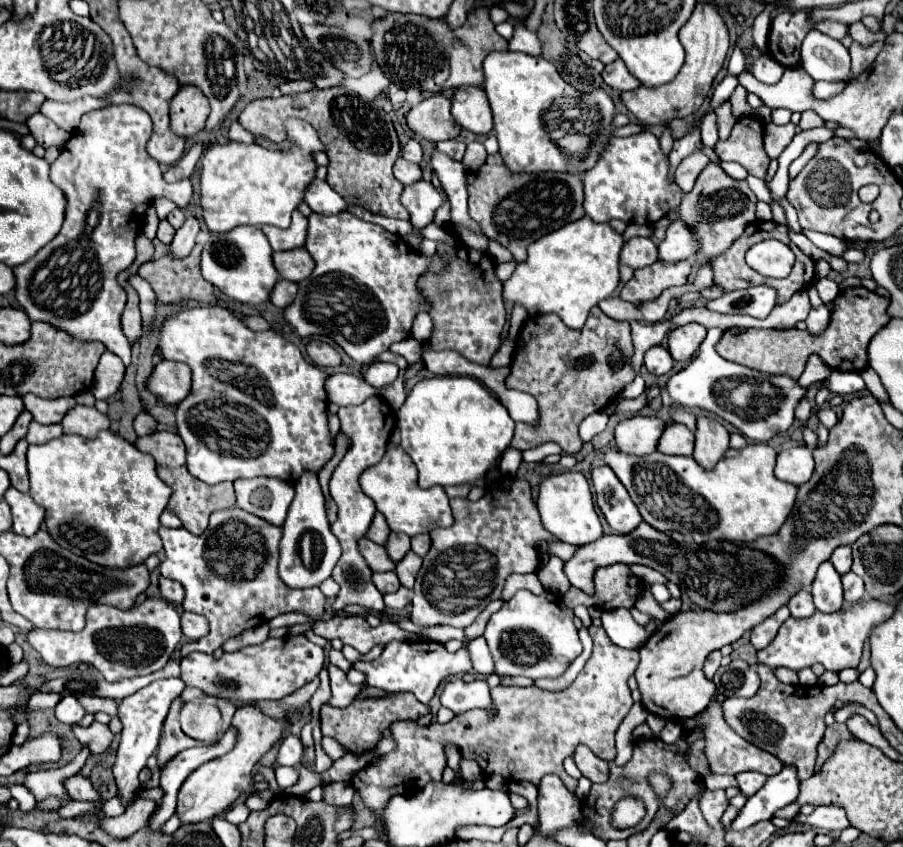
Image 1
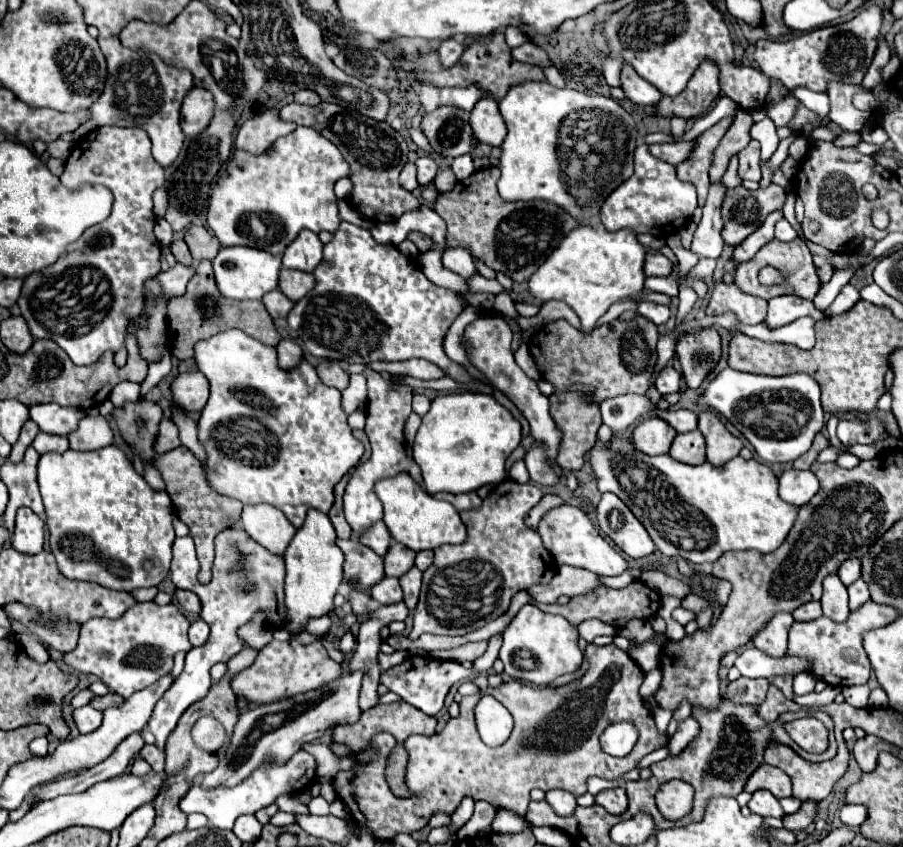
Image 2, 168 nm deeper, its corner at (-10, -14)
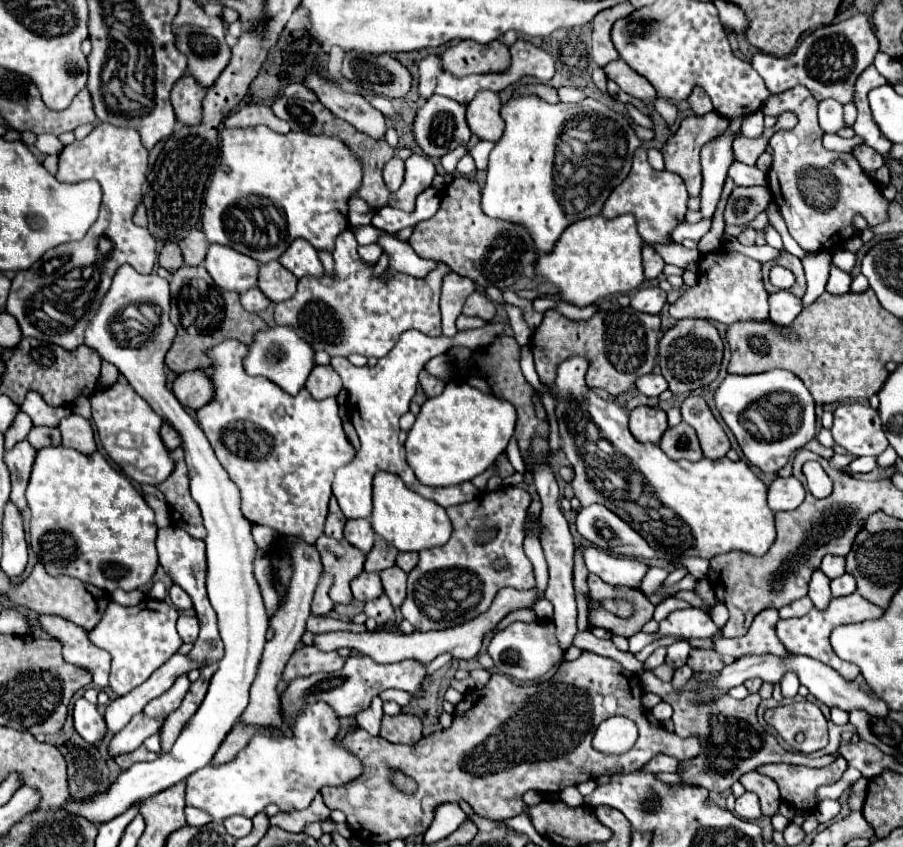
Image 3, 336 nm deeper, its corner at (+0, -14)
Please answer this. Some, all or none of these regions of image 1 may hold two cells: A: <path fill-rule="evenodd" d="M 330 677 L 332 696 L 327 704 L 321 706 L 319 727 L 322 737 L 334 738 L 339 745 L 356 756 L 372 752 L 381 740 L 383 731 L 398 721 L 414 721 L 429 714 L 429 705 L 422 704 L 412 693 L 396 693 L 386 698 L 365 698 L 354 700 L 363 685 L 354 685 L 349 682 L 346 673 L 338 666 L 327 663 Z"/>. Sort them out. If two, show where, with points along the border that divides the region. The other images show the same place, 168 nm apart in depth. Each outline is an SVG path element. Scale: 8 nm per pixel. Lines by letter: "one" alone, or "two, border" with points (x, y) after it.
A: two, border (354, 700), (342, 707), (327, 703)

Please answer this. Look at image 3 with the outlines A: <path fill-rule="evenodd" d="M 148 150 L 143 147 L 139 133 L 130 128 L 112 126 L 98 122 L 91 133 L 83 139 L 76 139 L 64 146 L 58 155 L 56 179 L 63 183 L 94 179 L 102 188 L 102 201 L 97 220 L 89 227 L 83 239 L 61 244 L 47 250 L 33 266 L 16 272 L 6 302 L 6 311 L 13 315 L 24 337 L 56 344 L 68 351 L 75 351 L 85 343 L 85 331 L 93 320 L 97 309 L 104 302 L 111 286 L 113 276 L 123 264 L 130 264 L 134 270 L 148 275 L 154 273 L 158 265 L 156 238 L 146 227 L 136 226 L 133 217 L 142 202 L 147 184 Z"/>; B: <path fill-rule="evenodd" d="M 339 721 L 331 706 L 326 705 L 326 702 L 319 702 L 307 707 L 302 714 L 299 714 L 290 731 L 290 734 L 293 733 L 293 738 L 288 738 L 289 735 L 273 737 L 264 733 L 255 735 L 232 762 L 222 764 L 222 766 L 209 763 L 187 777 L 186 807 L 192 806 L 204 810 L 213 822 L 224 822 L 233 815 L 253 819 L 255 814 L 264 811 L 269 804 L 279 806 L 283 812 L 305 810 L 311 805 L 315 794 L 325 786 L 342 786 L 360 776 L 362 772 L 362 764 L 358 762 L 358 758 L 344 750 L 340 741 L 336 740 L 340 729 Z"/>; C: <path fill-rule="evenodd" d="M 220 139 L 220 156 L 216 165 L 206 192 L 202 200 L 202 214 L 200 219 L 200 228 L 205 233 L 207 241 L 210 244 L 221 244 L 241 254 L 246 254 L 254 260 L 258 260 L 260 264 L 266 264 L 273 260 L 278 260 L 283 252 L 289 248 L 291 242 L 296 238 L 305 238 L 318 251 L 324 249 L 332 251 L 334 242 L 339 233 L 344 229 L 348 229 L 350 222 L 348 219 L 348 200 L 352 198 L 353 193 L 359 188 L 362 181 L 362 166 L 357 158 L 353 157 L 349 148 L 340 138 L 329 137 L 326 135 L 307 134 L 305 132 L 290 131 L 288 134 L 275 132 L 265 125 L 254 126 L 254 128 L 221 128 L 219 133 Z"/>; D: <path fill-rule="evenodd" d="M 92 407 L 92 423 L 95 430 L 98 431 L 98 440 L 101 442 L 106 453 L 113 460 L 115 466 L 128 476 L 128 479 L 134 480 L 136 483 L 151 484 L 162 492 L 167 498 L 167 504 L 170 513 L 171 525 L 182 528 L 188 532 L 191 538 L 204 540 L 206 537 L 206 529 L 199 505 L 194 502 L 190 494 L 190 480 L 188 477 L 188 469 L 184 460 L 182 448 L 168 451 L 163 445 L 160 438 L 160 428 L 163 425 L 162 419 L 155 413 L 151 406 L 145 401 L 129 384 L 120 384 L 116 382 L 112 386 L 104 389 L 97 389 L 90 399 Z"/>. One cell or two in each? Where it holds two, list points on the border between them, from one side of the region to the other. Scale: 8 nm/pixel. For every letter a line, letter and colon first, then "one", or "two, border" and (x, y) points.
A: one
B: one
C: one
D: two, border (170, 451), (169, 456), (173, 467), (170, 473), (154, 486)

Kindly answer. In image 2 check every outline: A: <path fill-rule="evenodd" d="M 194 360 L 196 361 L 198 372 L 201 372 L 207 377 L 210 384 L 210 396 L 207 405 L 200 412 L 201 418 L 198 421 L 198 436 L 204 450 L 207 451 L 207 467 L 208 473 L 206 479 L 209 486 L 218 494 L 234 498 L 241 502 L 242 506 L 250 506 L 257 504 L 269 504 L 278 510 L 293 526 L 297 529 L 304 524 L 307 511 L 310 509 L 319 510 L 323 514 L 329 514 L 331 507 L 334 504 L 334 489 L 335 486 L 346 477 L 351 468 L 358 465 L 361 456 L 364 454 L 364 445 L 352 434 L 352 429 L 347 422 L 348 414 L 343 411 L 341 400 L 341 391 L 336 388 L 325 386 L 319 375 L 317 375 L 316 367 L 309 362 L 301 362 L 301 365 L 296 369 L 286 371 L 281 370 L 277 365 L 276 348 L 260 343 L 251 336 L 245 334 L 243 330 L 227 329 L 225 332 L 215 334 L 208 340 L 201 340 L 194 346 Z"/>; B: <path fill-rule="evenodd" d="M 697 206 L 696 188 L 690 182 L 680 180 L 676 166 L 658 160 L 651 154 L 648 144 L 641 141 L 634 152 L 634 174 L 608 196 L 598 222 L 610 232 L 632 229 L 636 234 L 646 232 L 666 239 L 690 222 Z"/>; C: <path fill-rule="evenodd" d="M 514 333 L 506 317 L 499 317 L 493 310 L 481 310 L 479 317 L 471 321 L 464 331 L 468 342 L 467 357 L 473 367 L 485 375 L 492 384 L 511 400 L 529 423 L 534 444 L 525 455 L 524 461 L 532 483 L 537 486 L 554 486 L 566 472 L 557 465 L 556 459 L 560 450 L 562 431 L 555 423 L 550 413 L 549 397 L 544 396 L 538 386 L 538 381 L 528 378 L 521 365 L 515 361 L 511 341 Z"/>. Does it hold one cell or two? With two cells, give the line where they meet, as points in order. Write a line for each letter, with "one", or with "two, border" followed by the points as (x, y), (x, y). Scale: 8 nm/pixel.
A: one
B: one
C: two, border (534, 442), (544, 450), (544, 458), (559, 477)

